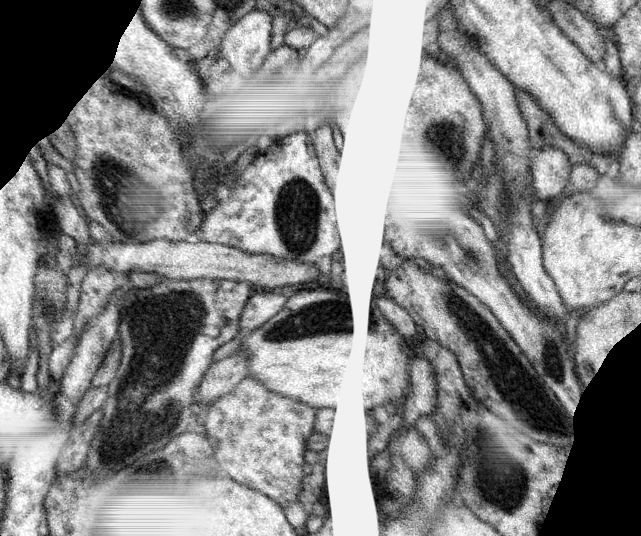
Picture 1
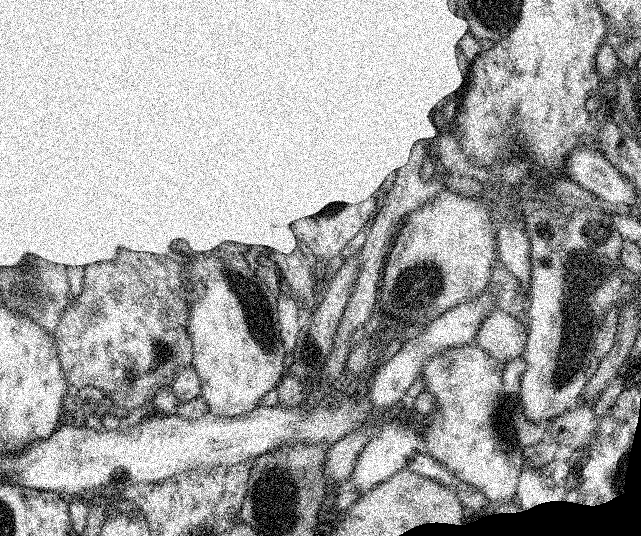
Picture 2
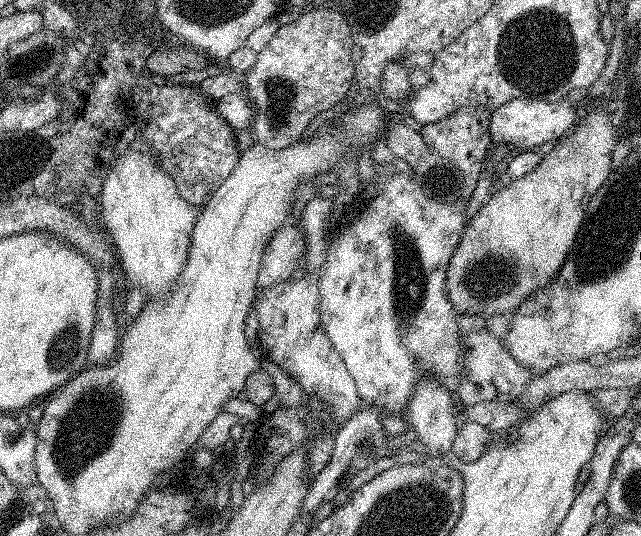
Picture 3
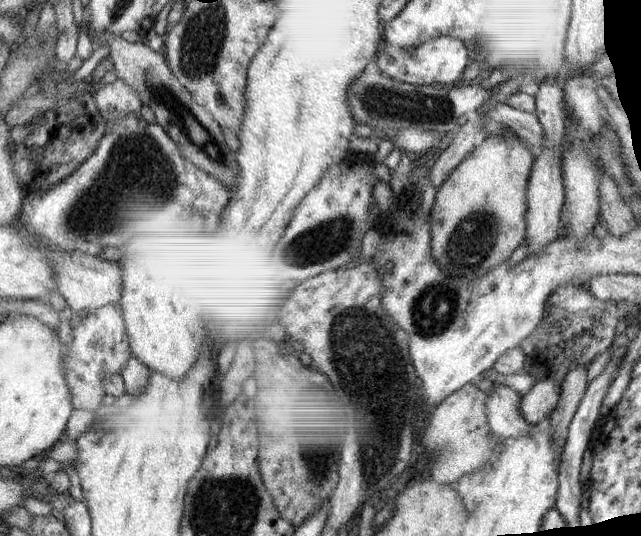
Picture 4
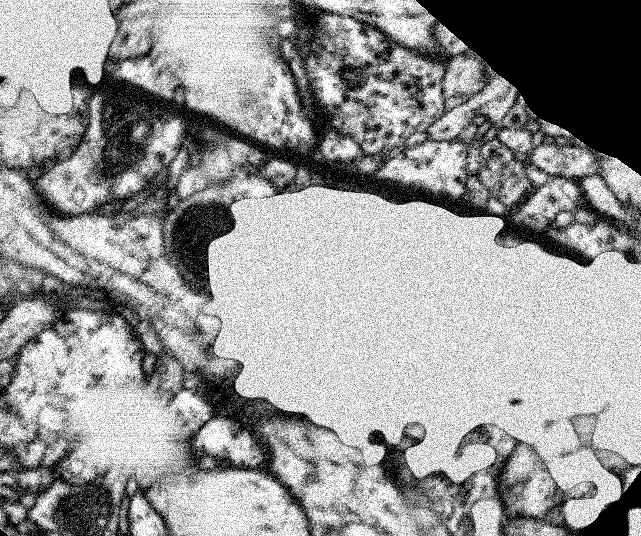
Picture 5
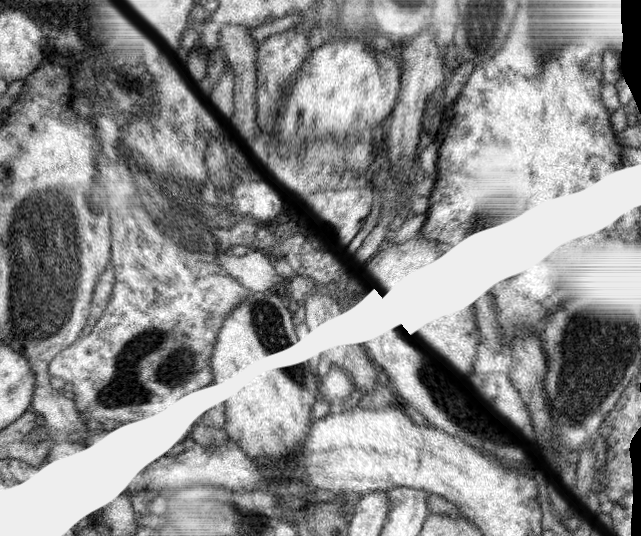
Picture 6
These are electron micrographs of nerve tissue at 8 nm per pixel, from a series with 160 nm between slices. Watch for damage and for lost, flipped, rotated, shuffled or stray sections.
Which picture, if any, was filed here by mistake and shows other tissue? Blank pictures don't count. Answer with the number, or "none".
5

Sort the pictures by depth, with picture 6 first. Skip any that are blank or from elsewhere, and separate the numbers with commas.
6, 2, 1, 4, 3

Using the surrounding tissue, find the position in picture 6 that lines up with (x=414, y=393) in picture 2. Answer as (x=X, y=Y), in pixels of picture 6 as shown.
(x=449, y=433)

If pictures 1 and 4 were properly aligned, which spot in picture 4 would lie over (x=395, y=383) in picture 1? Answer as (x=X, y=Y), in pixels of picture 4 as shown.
(x=205, y=395)

